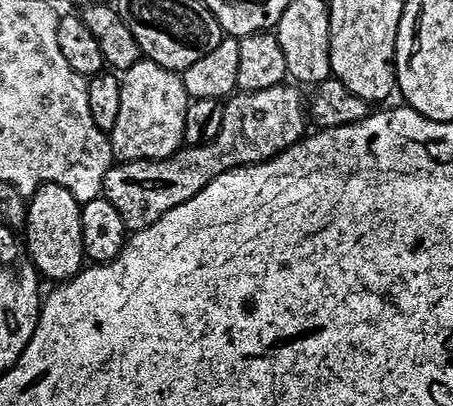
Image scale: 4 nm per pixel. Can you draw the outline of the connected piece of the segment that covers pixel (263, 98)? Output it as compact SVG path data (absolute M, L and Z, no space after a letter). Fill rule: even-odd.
M284 82L265 90L236 91L226 97L217 138L208 144L181 146L164 160L124 160L112 163L105 174L103 191L106 200L121 213L121 222L129 230L148 228L161 214L189 202L197 190L205 190L217 174L225 174L246 164L272 160L289 146L299 143L309 128L305 96L294 83Z

